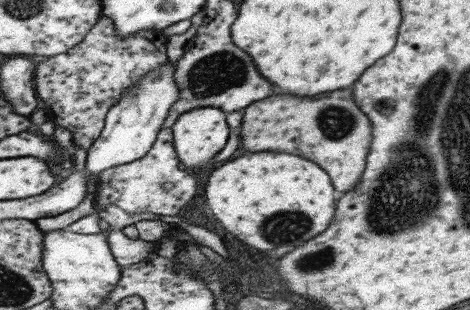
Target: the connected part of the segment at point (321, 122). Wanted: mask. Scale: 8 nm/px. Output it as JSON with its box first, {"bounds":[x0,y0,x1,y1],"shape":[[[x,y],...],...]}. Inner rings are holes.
{"bounds":[241,89,371,191],"shape":[[[345,89],[311,99],[287,95],[267,97],[267,101],[245,109],[241,137],[247,151],[285,151],[307,157],[331,173],[339,191],[351,191],[361,181],[367,165],[367,147],[371,139],[369,129],[367,115],[353,101],[353,91]],[[351,137],[353,141],[349,141]]]}

